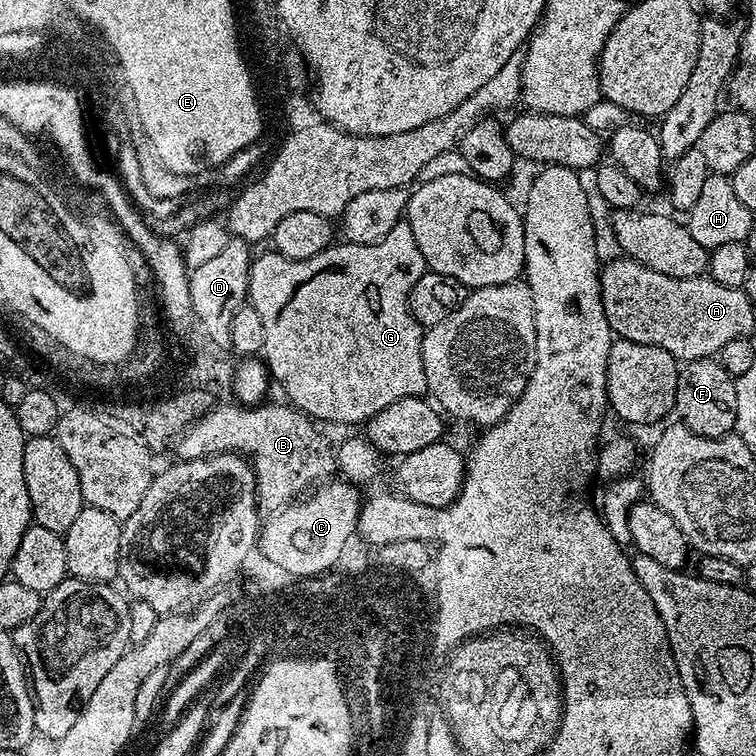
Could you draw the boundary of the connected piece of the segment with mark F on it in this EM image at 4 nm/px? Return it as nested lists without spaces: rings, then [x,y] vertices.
[[[719,359],[690,360],[680,368],[674,412],[679,423],[685,424],[694,434],[706,438],[727,436],[735,429],[738,414],[736,382]]]

